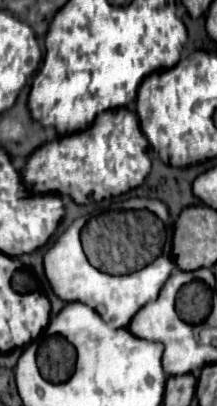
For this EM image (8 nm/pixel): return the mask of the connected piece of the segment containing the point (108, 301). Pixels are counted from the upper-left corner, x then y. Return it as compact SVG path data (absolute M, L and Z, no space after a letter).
M78 219L74 221L60 237L58 241L46 251L44 255L44 271L46 271L46 279L52 287L52 291L66 303L70 301L82 301L86 305L90 305L92 309L102 307L102 319L112 327L112 329L120 329L126 327L130 323L130 319L134 317L134 313L138 313L138 309L142 309L146 303L156 301L158 293L162 289L162 285L166 283L166 279L170 277L174 263L168 255L160 255L156 261L152 261L150 265L146 265L142 271L130 273L130 275L106 275L100 273L98 269L94 269L84 251L82 251L82 243L80 243L80 229L84 227L86 219Z

